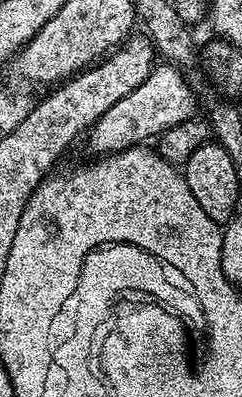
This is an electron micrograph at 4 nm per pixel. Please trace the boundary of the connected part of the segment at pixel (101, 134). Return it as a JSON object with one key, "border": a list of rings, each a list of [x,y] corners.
{"border":[[[169,62],[155,63],[148,78],[144,78],[144,82],[140,82],[140,86],[132,90],[132,94],[124,94],[124,98],[120,98],[116,106],[104,110],[101,118],[88,129],[90,148],[95,152],[93,155],[101,158],[145,145],[172,126],[180,126],[180,122],[195,119],[197,112],[194,111],[198,108],[198,100],[182,75],[184,72],[181,67]]]}

